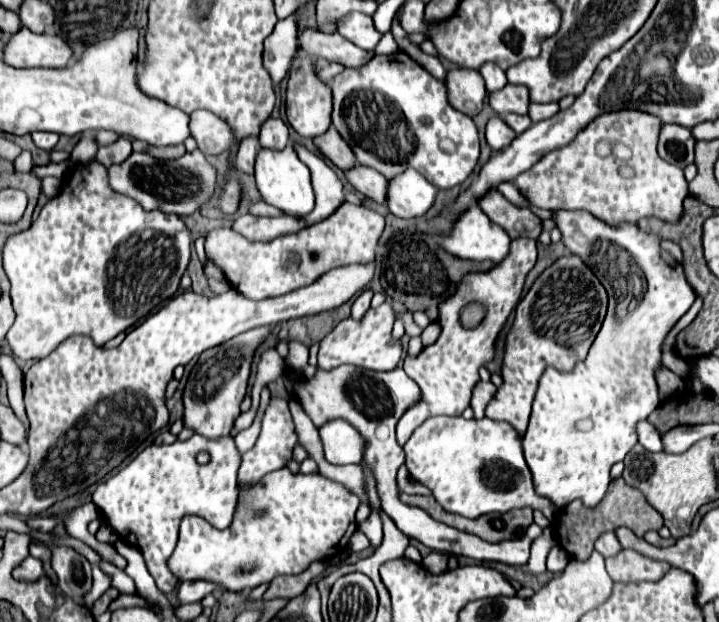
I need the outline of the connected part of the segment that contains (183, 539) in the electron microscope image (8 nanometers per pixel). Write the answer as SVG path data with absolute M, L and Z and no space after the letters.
M289 468L269 472L257 488L245 488L233 524L225 530L211 528L199 516L185 516L169 568L177 572L179 580L205 578L237 592L271 582L275 576L301 574L311 562L337 556L357 530L355 512L361 500L343 484L319 478L291 474Z

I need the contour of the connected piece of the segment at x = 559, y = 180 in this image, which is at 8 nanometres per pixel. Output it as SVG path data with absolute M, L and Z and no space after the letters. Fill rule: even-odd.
M617 110L617 112L605 112L597 116L593 122L589 122L569 144L545 154L529 172L523 172L517 176L517 188L527 198L529 204L543 208L543 210L587 210L599 220L605 220L609 224L619 222L637 222L645 216L657 216L667 222L677 222L683 212L683 200L687 198L687 180L683 176L681 168L673 168L657 154L657 142L663 122L647 112L641 110ZM609 142L609 144L623 144L631 150L629 158L619 158L613 152L607 156L597 154L597 144Z

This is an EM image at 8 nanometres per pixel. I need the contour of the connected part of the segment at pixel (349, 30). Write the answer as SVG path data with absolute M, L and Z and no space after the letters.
M353 14L349 16L349 20L343 20L341 28L337 28L337 32L341 36L345 36L347 40L351 40L355 46L363 48L363 50L375 50L379 40L381 40L381 32L373 26L371 16L361 16L361 14Z

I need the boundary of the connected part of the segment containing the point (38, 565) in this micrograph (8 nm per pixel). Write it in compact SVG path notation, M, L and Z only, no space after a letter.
M29 556L29 558L21 564L21 568L15 568L15 570L13 570L13 576L15 576L17 580L29 580L29 582L39 580L41 576L45 576L45 572L43 572L43 562L41 562L39 558Z

